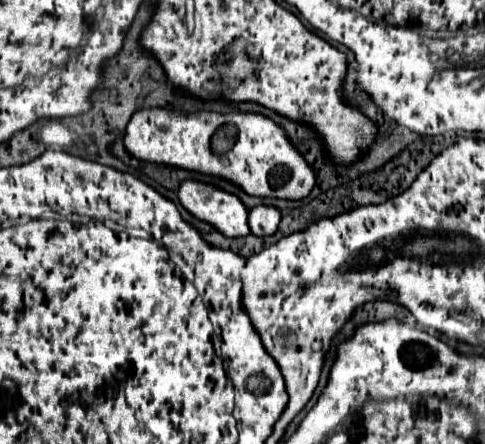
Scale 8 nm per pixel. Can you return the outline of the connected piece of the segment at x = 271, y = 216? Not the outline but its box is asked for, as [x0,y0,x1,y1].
[248,205,280,237]

